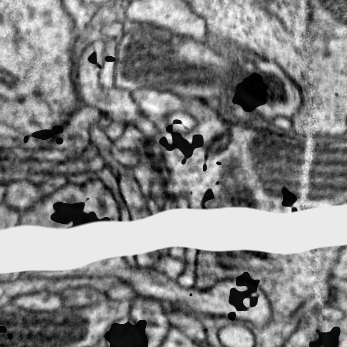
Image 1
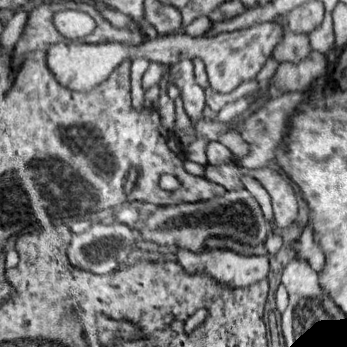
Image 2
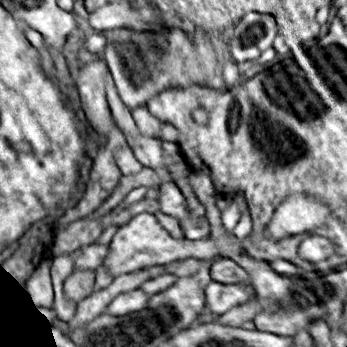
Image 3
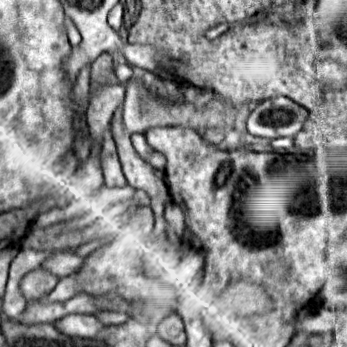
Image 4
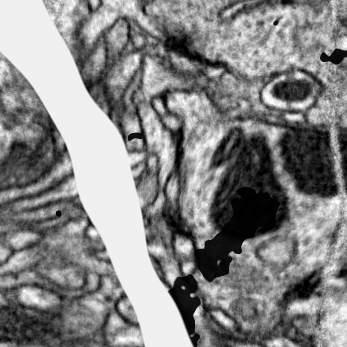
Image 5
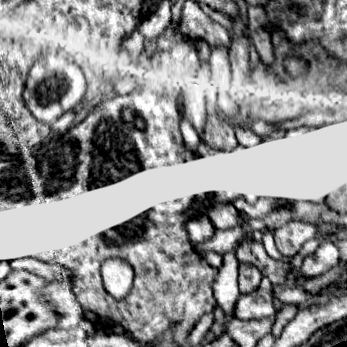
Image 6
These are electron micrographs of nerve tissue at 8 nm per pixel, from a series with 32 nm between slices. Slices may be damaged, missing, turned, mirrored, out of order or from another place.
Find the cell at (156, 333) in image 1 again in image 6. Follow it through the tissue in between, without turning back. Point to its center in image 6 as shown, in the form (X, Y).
(249, 276)

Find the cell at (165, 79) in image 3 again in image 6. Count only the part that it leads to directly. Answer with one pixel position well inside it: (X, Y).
(194, 24)

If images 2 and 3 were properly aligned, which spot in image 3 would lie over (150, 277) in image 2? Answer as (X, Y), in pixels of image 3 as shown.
(215, 11)

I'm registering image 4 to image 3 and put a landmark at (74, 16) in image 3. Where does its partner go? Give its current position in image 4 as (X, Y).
(115, 38)

